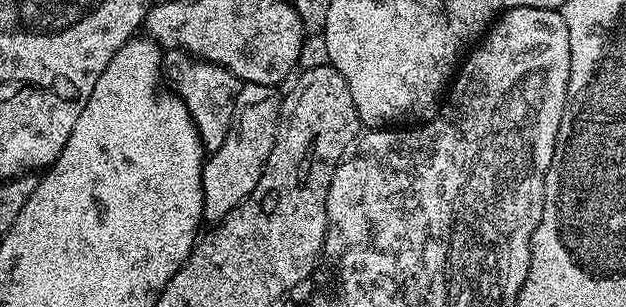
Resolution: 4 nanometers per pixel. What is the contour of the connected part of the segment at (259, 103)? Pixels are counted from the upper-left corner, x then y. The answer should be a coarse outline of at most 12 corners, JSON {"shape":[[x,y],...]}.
{"shape":[[243,84],[228,135],[202,166],[217,223],[260,183],[282,97]]}

